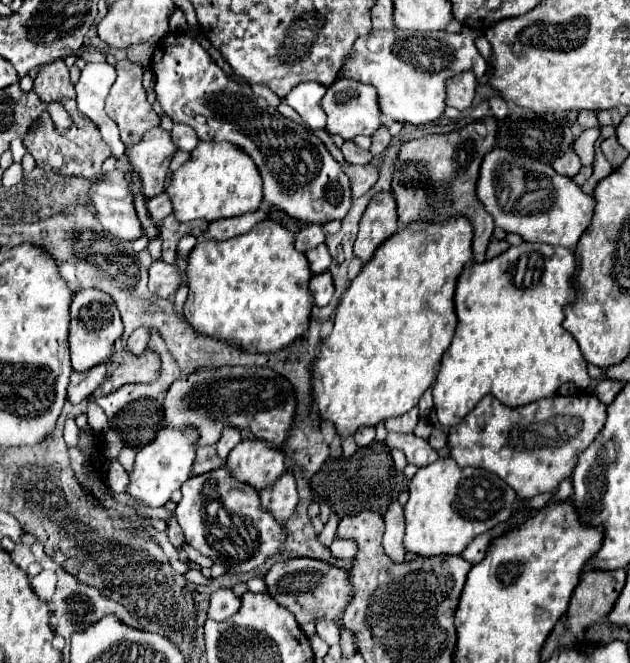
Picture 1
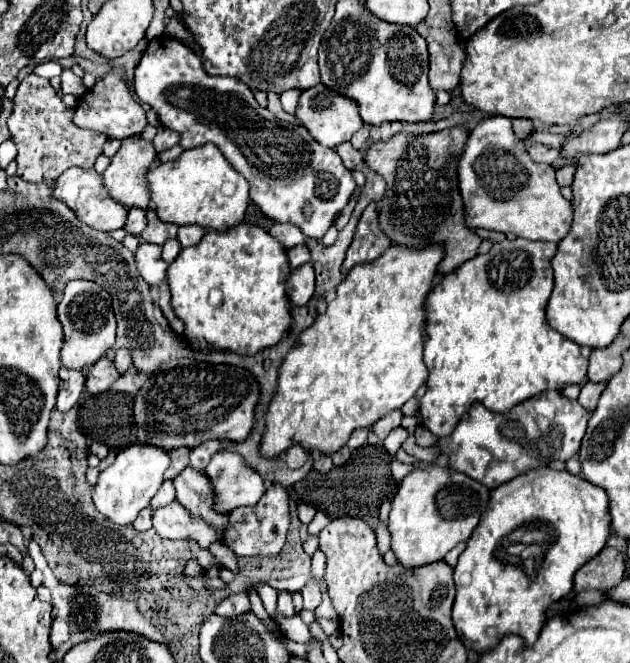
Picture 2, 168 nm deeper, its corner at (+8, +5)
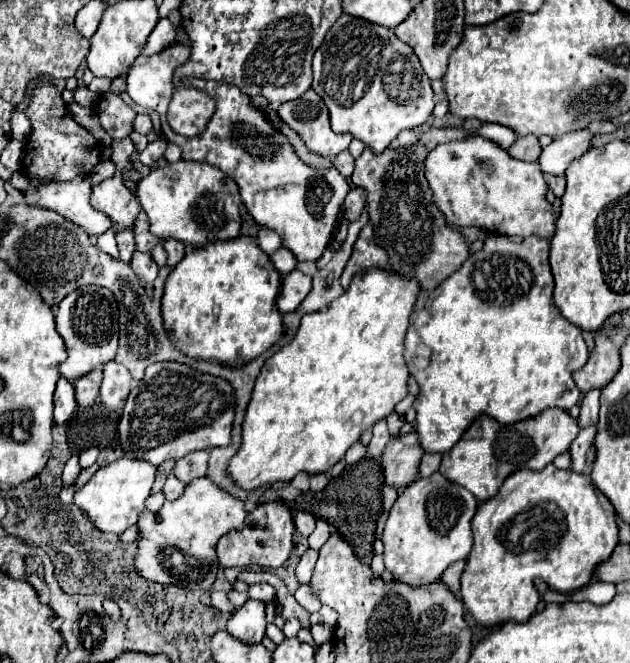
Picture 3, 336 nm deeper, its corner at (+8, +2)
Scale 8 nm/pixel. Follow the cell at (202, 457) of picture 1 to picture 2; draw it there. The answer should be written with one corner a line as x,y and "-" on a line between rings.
178,448
178,450
170,452
170,456
172,456
172,464
170,464
168,472
164,474
164,480
172,480
172,478
176,478
184,468
188,468
190,448

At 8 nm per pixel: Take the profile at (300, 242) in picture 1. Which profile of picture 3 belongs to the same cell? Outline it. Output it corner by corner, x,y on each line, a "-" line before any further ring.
260,229
260,231
258,231
258,243
260,243
260,249
262,249
264,253
268,253
268,255
282,247
280,237
278,237
276,233
272,233
270,229

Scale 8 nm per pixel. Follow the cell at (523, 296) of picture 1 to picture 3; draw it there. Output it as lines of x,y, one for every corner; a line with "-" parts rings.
488,235
488,239
484,241
484,247
476,253
472,253
460,269
456,269
456,273
452,273
450,277
446,277
428,297
428,303
426,307
416,315
416,319
412,321
412,325
408,327
408,333
406,333
406,339
404,339
404,347
406,347
406,359
410,361
412,357
412,351
418,347
418,345
426,345
430,347
432,355
430,355
430,363
426,369
416,369
412,363
410,363
410,375
418,381
420,385
420,393
416,395
416,401
414,401
414,409
416,409
416,433
418,433
418,441
420,441
420,447
426,451
426,453
444,453
448,449
452,449
452,445
462,437
462,433
472,425
472,421
480,415
488,415
492,417
494,421
498,423
516,423
516,421
524,421
524,419
530,419
530,417
536,417
538,413
542,413
544,409
552,409
552,407
560,407
564,411
572,409
578,401
580,401
580,391
578,387
574,385
574,379
572,379
572,373
576,369
580,369
586,359
588,359
588,347
584,343
584,337
582,337
582,331
576,329
576,325
572,325
570,321
564,321
564,317
560,317
560,311
556,309
556,305
552,305
552,289
554,289
554,277
550,273
550,263
548,263
548,245
550,241
548,239
542,239
542,237
528,237
524,239
522,243
512,243
510,237
506,235

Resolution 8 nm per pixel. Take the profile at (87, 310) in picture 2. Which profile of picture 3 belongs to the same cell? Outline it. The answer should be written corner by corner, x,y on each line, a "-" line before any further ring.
80,287
66,295
56,311
56,329
66,343
68,357
60,365
62,377
76,381
116,357
118,351
118,303
106,287

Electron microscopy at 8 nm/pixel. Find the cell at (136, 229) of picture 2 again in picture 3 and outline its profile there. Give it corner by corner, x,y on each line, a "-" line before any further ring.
132,229
116,233
116,243
118,243
118,251
120,251
120,261
130,263
130,257
134,253
134,233
132,233

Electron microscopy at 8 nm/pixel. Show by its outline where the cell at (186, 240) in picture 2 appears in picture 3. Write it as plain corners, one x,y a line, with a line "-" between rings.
172,239
172,241
164,241
164,249
166,249
166,253
168,253
168,267
176,267
180,261
182,261
182,257
184,257
184,243
180,243
180,241
176,241
176,239

